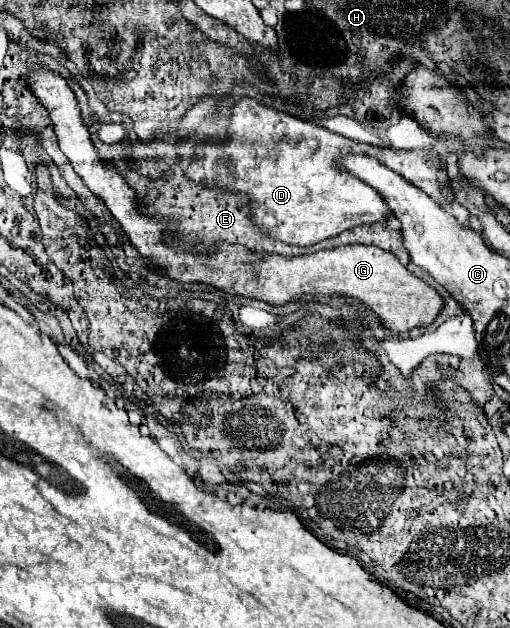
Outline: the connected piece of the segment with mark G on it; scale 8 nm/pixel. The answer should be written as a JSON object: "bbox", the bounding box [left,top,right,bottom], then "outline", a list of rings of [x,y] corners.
{"bbox":[30,66,444,334],"outline":[[[38,66],[30,74],[30,92],[40,100],[40,104],[48,110],[54,134],[58,138],[60,150],[66,154],[70,164],[82,182],[106,204],[110,214],[116,218],[120,228],[126,232],[130,244],[138,250],[142,258],[146,258],[158,272],[178,282],[200,282],[210,284],[228,294],[238,294],[244,298],[254,298],[268,302],[272,306],[284,306],[288,302],[296,302],[306,294],[312,296],[350,296],[364,304],[368,310],[376,314],[380,324],[394,334],[408,332],[412,328],[430,326],[440,314],[444,302],[442,296],[410,274],[392,252],[384,252],[380,248],[348,244],[332,250],[320,250],[304,256],[280,256],[280,254],[258,254],[248,250],[242,244],[230,242],[214,242],[210,252],[198,252],[196,246],[184,250],[178,234],[178,220],[168,220],[164,216],[148,216],[140,212],[140,202],[136,190],[132,190],[118,170],[114,162],[106,162],[98,156],[88,132],[88,124],[80,114],[78,100],[68,86],[68,82],[48,68]]]}

